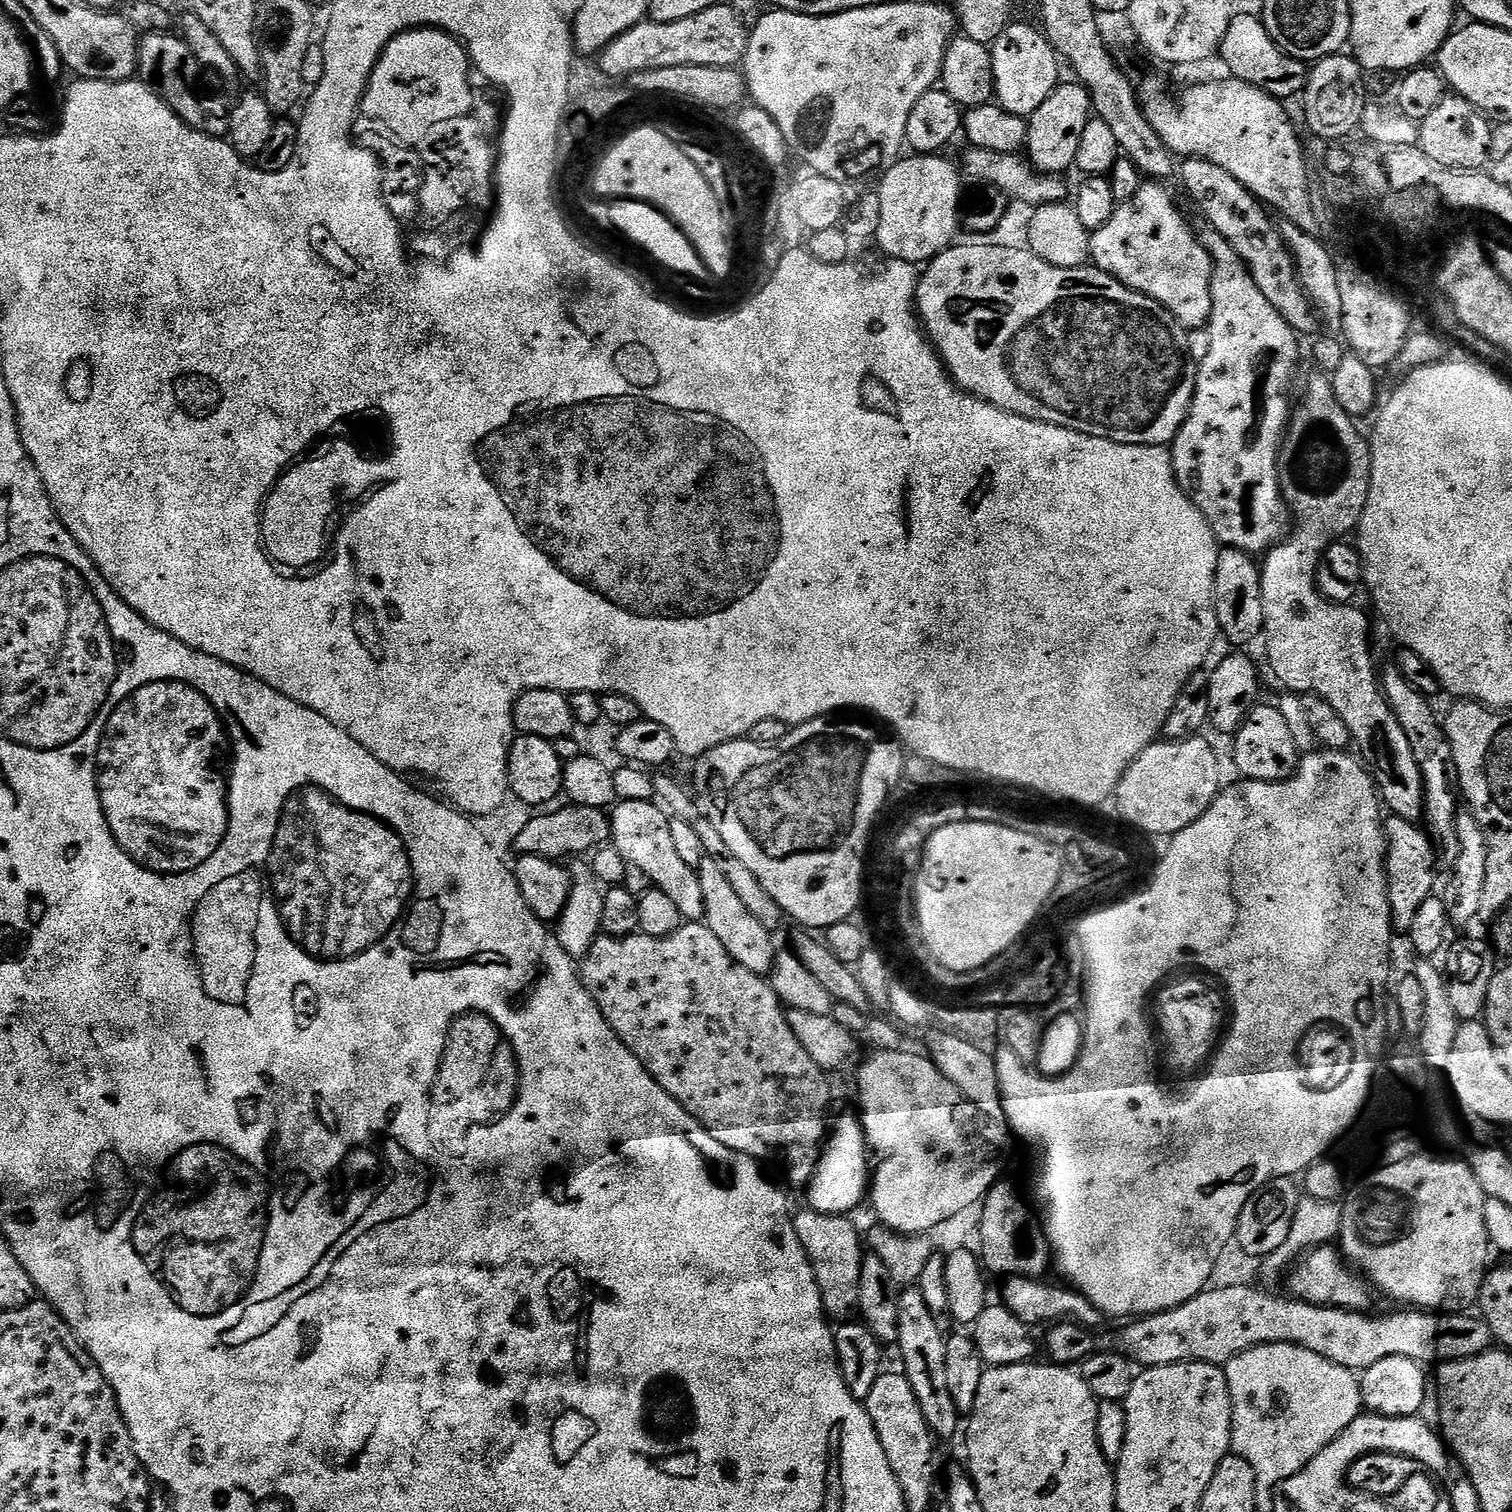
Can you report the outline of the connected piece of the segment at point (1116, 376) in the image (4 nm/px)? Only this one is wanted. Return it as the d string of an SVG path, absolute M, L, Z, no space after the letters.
M959 244L939 252L933 260L927 261L922 275L916 281L916 306L918 319L931 345L944 363L949 376L963 392L977 396L987 404L998 406L1015 416L1025 416L1031 420L1041 420L1054 426L1069 428L1094 438L1106 438L1119 444L1162 444L1171 445L1178 430L1186 422L1192 405L1192 395L1196 389L1194 364L1188 361L1184 353L1184 340L1178 333L1176 318L1169 314L1161 304L1154 302L1141 292L1126 287L1121 280L1115 280L1110 274L1095 266L1082 268L1063 268L1050 266L1042 258L1028 251L1027 247L1007 248L1004 244Z

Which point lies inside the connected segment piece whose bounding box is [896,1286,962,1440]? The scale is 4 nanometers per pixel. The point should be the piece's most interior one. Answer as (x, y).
(922, 1347)

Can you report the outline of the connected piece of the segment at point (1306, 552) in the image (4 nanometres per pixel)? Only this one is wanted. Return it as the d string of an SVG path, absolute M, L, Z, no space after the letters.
M1324 374L1315 375L1309 378L1304 397L1301 400L1299 397L1284 440L1280 443L1280 493L1284 495L1294 523L1284 539L1276 547L1268 549L1264 562L1262 560L1261 598L1262 610L1265 611L1262 643L1268 647L1268 664L1273 674L1285 684L1284 688L1289 693L1318 695L1337 711L1346 724L1351 743L1357 748L1355 751L1365 763L1373 764L1370 771L1383 807L1391 815L1416 822L1425 815L1423 776L1405 731L1384 699L1378 670L1372 666L1368 616L1351 603L1333 603L1317 588L1320 557L1333 542L1347 537L1344 535L1359 525L1362 510L1366 510L1366 498L1370 494L1372 446L1369 437L1356 429L1357 421L1348 416L1342 406L1338 406L1331 379Z

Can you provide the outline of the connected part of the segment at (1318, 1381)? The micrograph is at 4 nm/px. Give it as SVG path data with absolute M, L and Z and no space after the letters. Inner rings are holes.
M1263 1344L1257 1348L1251 1348L1242 1354L1238 1354L1229 1364L1223 1365L1223 1369L1224 1377L1228 1379L1228 1389L1232 1399L1231 1451L1235 1455L1241 1456L1246 1462L1250 1462L1250 1466L1256 1475L1256 1491L1260 1494L1270 1491L1271 1488L1272 1491L1279 1489L1282 1482L1286 1482L1294 1474L1301 1472L1317 1454L1322 1450L1326 1450L1326 1446L1330 1446L1330 1442L1334 1442L1334 1438L1338 1438L1338 1434L1342 1434L1342 1430L1346 1430L1346 1426L1350 1426L1350 1422L1354 1422L1362 1415L1364 1403L1362 1402L1360 1381L1357 1373L1350 1371L1349 1368L1338 1366L1326 1358L1322 1358L1322 1354L1314 1354L1314 1350L1306 1350L1297 1344Z

